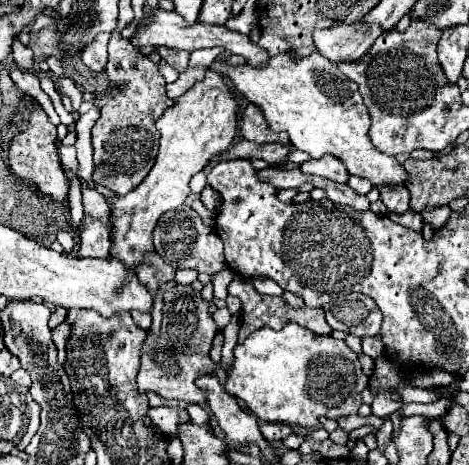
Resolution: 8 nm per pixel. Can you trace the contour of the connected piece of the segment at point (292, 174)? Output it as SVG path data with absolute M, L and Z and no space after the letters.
M269 166L265 170L259 172L259 178L271 186L275 186L277 190L283 190L283 188L299 188L307 178L301 170L285 170L285 168L275 168L275 166Z

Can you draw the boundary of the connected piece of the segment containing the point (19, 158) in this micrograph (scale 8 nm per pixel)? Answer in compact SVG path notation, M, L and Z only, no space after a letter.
M35 106L33 112L31 112L29 128L25 132L17 134L10 144L7 165L21 180L35 186L41 192L41 196L49 196L55 202L67 202L69 180L67 180L67 176L61 168L61 162L59 162L59 154L57 154L57 146L55 146L57 138L55 136L57 136L57 128L49 122L43 108Z

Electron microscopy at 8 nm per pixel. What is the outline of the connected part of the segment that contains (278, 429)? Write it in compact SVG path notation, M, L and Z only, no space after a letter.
M261 424L261 436L265 436L269 442L277 442L281 438L285 438L287 434L291 434L291 426L287 424Z

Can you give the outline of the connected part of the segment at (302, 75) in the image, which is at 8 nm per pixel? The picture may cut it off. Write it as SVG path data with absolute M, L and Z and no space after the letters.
M289 50L271 56L265 66L233 66L229 62L215 60L207 68L229 78L235 90L263 112L267 126L273 132L287 132L297 150L307 152L313 158L333 154L347 164L349 174L367 178L373 186L405 186L405 168L395 160L395 156L375 150L369 140L367 132L371 126L371 116L361 94L357 92L357 84L341 74L337 64L325 60L321 54L315 52L305 58L295 58L295 52Z

